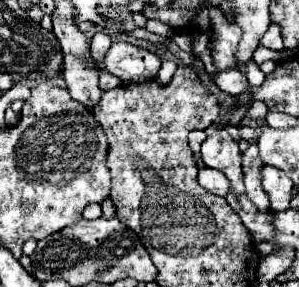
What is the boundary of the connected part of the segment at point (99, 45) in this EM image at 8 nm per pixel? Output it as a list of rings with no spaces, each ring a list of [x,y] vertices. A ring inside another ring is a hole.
[[[97,32],[97,34],[91,38],[91,56],[93,56],[95,60],[103,60],[103,56],[107,54],[109,48],[111,48],[111,38],[109,38],[109,34]]]

